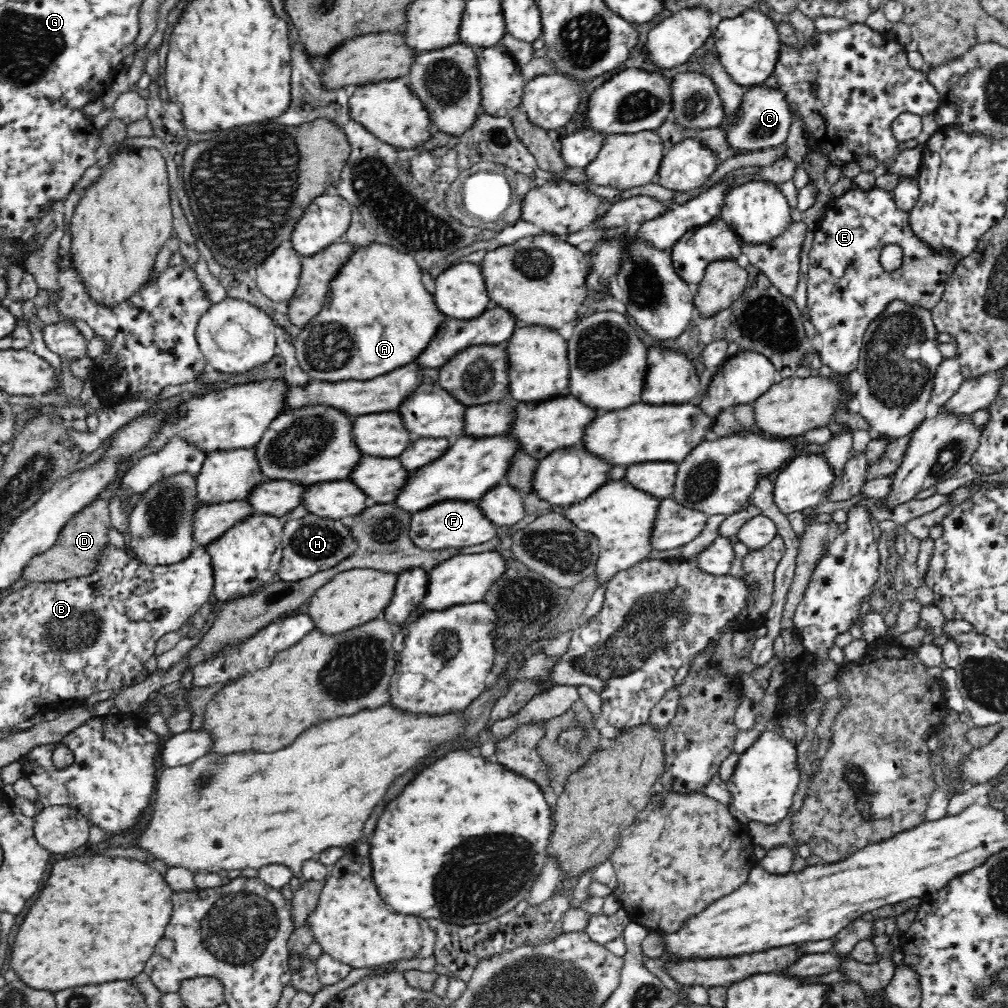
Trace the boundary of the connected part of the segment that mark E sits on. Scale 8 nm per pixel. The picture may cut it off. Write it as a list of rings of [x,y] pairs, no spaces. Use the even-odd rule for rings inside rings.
[[[853,185],[848,192],[829,200],[825,210],[820,226],[813,232],[809,252],[808,316],[822,338],[822,350],[819,352],[822,364],[828,365],[836,373],[850,373],[859,364],[864,334],[870,322],[880,317],[888,305],[896,301],[924,310],[934,310],[944,295],[948,278],[955,274],[954,270],[962,258],[950,249],[939,251],[929,242],[922,241],[922,237],[914,233],[909,212],[898,209],[891,190],[876,185],[871,190],[860,190]],[[888,244],[899,246],[903,254],[900,266],[892,272],[884,269],[880,263],[881,250]]]

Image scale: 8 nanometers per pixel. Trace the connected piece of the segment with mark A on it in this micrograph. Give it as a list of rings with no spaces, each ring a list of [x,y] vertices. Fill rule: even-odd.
[[[366,246],[364,252],[354,254],[350,262],[340,270],[338,278],[334,278],[330,284],[330,302],[322,308],[320,314],[305,324],[293,341],[295,357],[302,370],[316,382],[372,380],[418,358],[420,346],[422,350],[428,348],[436,336],[432,332],[440,328],[446,318],[443,312],[440,312],[440,316],[434,316],[436,312],[440,310],[434,302],[434,296],[430,296],[422,284],[422,268],[410,254],[402,254],[388,246]]]

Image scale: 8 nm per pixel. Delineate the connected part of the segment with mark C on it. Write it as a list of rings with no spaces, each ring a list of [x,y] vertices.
[[[760,84],[749,87],[742,100],[740,114],[734,123],[724,122],[722,126],[728,129],[729,143],[739,150],[741,155],[744,151],[759,151],[785,143],[790,134],[792,117],[792,107],[786,99],[786,93],[780,87],[772,88]]]

